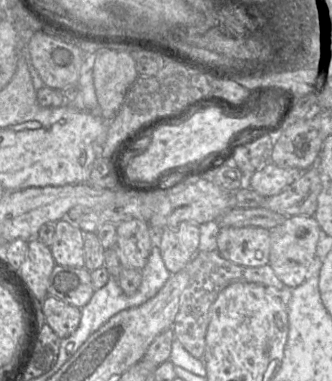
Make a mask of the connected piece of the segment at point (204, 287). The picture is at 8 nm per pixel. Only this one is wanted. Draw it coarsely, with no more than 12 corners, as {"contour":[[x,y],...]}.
{"contour":[[217,250],[185,266],[173,331],[196,359],[205,352],[210,307],[230,284],[262,285],[286,306],[292,289],[269,264],[245,267]]}

